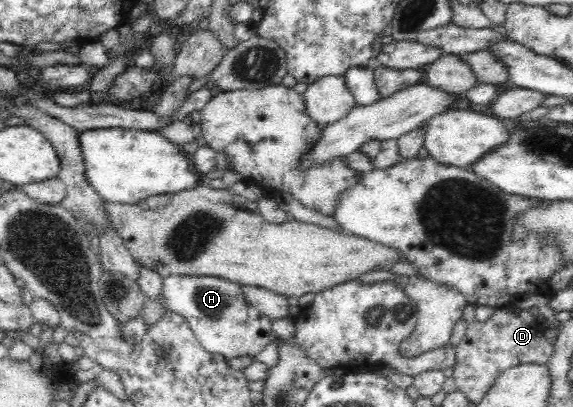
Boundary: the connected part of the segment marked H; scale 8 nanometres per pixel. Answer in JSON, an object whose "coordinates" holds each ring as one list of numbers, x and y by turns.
{"coordinates":[[171,275,162,280,161,301,166,311,181,316,187,322,199,345,205,351,213,355,219,354,227,361,239,357,251,357,251,360,255,360,273,338,272,322,247,302,242,286,238,282,214,276]]}

